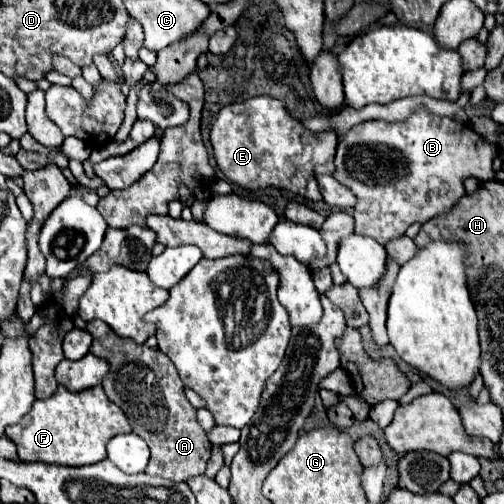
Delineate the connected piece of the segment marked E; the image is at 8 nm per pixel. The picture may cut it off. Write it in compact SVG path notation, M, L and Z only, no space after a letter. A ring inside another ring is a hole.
M254 96L240 104L228 104L218 112L210 128L210 142L216 164L230 182L248 190L276 186L308 200L322 200L316 174L334 172L338 136L332 130L308 130L278 98Z

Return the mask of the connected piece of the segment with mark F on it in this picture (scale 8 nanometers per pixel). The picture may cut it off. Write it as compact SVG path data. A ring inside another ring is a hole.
M64 386L46 398L36 400L32 410L14 426L8 426L10 440L18 444L18 456L22 462L54 462L62 466L88 466L104 460L106 444L116 434L130 434L132 426L126 420L122 408L108 402L102 386L82 392L70 392Z

